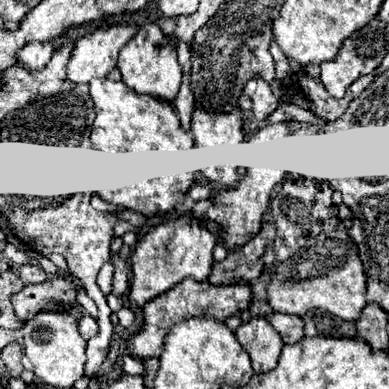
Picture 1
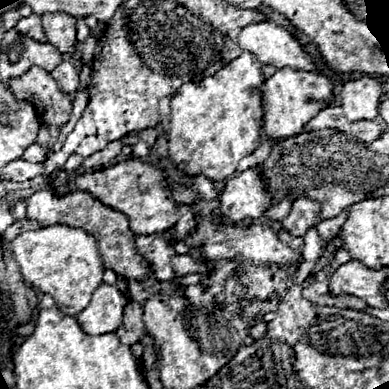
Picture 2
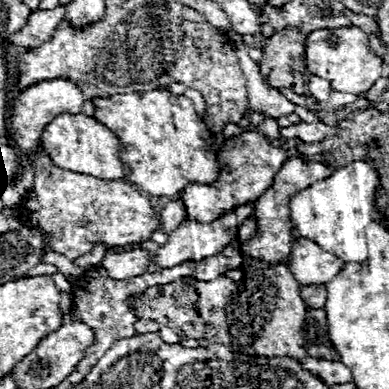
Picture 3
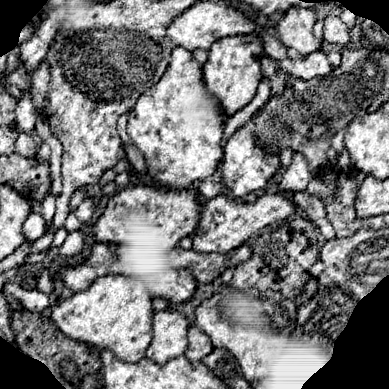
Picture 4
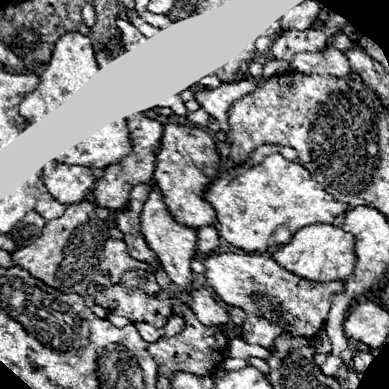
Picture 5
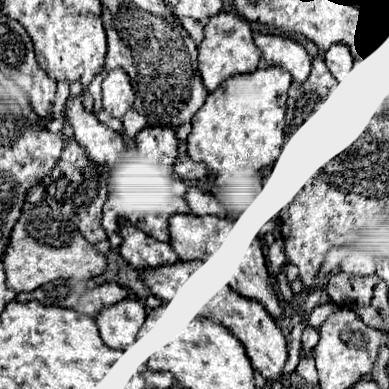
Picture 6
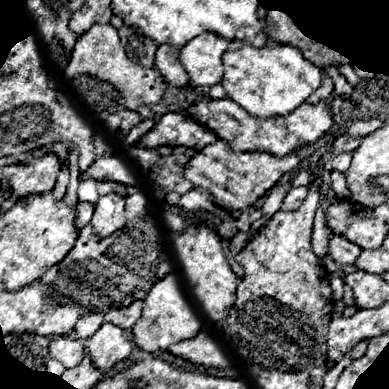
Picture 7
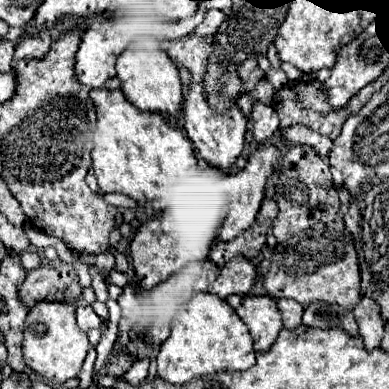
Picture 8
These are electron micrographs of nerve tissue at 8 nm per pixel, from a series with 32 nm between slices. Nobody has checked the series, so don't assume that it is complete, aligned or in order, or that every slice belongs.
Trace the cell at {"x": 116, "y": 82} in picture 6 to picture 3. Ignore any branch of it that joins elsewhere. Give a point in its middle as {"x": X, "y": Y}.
{"x": 122, "y": 264}

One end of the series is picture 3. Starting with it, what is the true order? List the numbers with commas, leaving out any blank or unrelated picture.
3, 5, 8, 4, 1, 2, 7, 6

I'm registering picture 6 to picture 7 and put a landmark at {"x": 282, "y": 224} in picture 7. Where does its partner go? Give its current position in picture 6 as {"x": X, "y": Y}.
{"x": 296, "y": 249}

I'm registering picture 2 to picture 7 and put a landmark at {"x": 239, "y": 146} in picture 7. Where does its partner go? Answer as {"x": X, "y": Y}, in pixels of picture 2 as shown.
{"x": 118, "y": 217}

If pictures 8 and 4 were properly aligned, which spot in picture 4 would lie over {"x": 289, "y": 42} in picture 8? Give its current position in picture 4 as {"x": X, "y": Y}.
{"x": 363, "y": 132}

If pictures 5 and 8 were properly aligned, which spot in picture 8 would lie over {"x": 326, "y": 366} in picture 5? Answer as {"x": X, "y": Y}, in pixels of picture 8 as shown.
{"x": 228, "y": 3}

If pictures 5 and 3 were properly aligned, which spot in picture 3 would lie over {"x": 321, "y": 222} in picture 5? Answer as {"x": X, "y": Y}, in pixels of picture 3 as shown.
{"x": 101, "y": 121}

